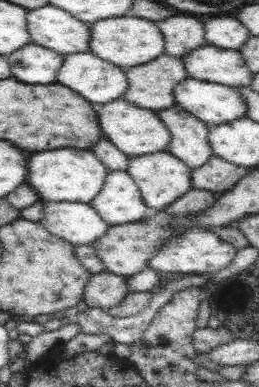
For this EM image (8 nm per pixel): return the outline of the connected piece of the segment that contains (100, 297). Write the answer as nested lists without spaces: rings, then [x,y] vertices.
[[[104,271],[89,279],[83,301],[92,309],[109,310],[118,306],[128,293],[127,278]]]

